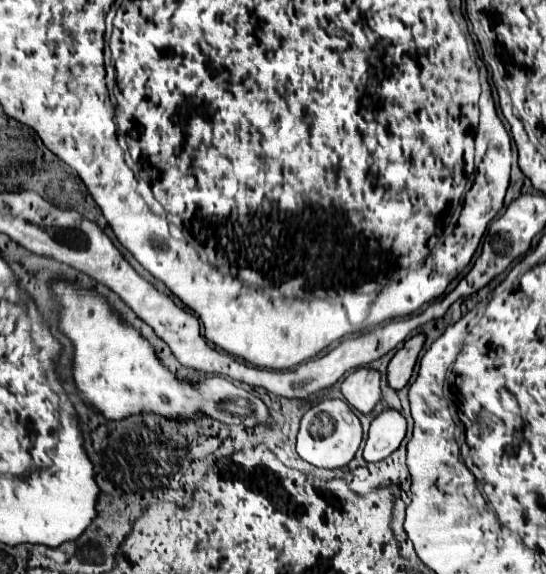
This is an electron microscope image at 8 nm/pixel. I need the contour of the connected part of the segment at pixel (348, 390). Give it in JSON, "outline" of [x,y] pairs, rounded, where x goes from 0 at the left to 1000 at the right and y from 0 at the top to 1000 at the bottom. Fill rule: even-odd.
{"outline":[[[678,639],[652,643],[630,660],[623,674],[634,699],[659,720],[678,720],[689,709],[689,702],[696,699],[696,678],[700,678],[700,650]]]}

